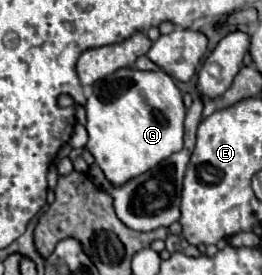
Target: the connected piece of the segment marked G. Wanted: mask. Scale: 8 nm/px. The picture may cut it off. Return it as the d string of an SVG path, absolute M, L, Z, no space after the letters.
M132 67L114 71L98 85L92 85L86 115L86 131L90 135L86 149L114 187L150 171L182 149L186 109L180 89L164 71L138 71Z

